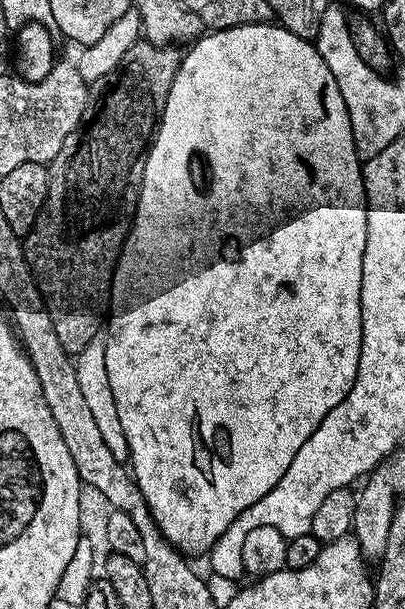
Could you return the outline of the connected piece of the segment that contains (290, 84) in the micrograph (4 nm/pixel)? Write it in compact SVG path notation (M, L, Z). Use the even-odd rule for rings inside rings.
M247 24L226 30L214 30L192 43L189 55L181 58L181 67L177 70L175 80L171 84L171 92L167 96L165 110L161 113L156 135L145 156L145 175L141 181L141 191L137 201L137 210L133 213L133 225L129 228L129 236L121 249L121 258L117 261L117 270L113 274L113 292L111 305L107 315L107 380L111 380L111 396L115 396L115 412L119 412L119 424L123 424L123 436L127 436L131 473L143 492L143 500L147 500L147 508L155 520L155 524L163 532L163 536L186 556L193 554L208 555L214 544L231 528L231 524L243 511L251 508L279 480L283 480L283 472L291 468L291 460L295 460L295 452L307 444L311 432L323 424L327 412L331 412L351 392L355 384L355 376L359 368L361 355L361 281L363 280L363 252L367 248L367 212L365 211L365 181L361 175L362 159L357 157L355 140L351 132L351 116L347 116L347 104L343 104L343 92L339 92L339 84L335 84L335 76L331 76L331 68L319 56L316 45L310 39L295 36L280 24Z

